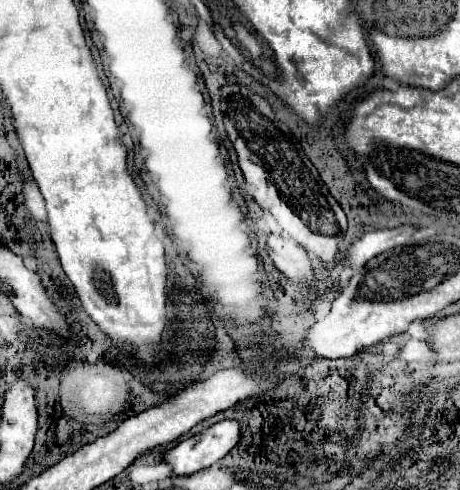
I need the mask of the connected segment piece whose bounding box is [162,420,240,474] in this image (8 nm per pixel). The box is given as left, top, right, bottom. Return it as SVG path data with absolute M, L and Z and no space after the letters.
M222 420L188 440L178 442L162 454L162 460L174 474L194 474L216 464L240 440L240 426L236 420Z

